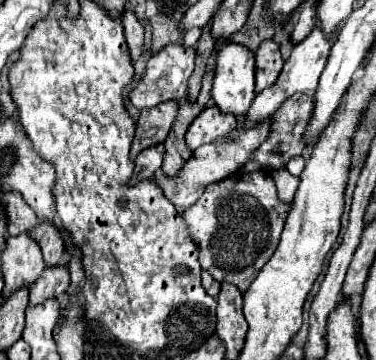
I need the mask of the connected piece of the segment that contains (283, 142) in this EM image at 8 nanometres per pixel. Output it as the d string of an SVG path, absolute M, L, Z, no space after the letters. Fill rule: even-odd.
M297 93L287 99L281 109L273 115L273 129L269 139L253 153L263 167L281 169L291 157L303 153L305 143L301 137L309 125L309 117L313 115L313 95Z

